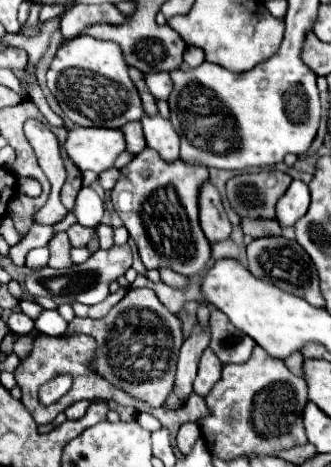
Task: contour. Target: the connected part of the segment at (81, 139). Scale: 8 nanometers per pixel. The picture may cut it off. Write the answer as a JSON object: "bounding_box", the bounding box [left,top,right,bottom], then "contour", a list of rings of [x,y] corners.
{"bounding_box":[64,127,126,173],"contour":[[[74,127],[64,147],[80,171],[90,169],[102,173],[114,165],[122,151],[126,151],[126,139],[120,129]]]}

